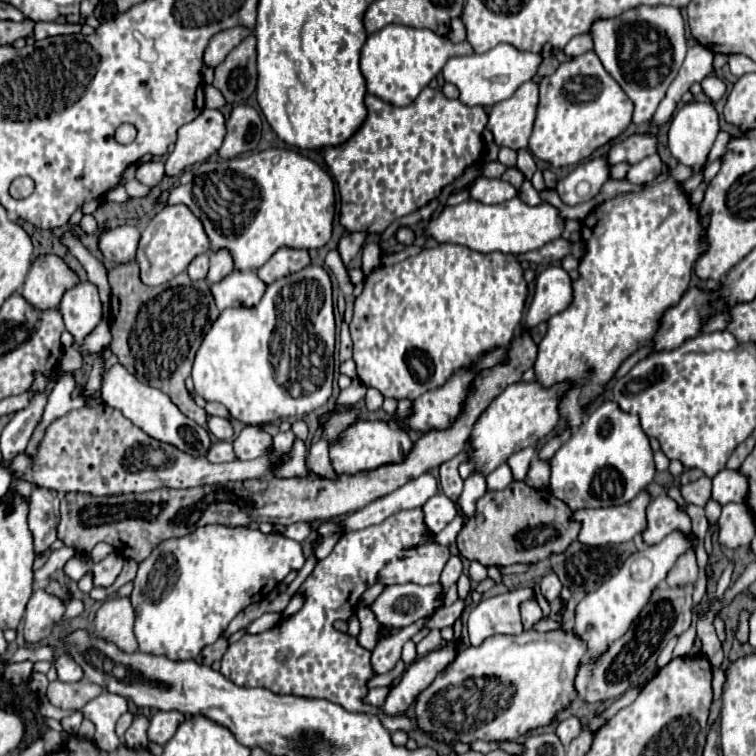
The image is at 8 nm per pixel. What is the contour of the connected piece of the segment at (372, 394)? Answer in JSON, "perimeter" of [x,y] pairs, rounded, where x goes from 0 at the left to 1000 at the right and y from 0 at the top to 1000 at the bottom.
{"perimeter":[[[485,515],[485,522],[483,522],[483,536],[488,544],[496,544],[501,541],[507,533],[507,522],[499,517],[499,515]]]}

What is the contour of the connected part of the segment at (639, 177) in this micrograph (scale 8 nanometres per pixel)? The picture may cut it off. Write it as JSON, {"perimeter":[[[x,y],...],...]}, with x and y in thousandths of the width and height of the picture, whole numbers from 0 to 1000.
{"perimeter":[[[858,205],[851,213],[835,218],[832,229],[829,229],[829,239],[840,242],[840,245],[853,245],[861,242],[864,237],[869,237],[874,231],[874,210],[872,205]]]}

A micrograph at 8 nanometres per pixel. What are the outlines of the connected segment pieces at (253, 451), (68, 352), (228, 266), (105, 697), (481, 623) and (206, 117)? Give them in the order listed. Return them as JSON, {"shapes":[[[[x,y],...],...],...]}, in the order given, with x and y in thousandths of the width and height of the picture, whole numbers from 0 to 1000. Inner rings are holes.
{"shapes":[[[[327,565],[308,586],[316,607],[340,607],[343,602],[353,602],[361,591],[358,575],[343,565]]],[[[86,459],[83,462],[83,470],[78,475],[78,485],[83,491],[104,491],[107,480],[110,480],[110,475],[107,475],[107,467],[102,459]]],[[[290,332],[290,335],[279,335],[279,353],[274,361],[274,374],[290,374],[290,369],[300,366],[308,358],[308,343],[303,337],[303,332]]],[[[136,914],[120,930],[115,930],[107,943],[126,959],[123,981],[136,993],[149,993],[161,984],[152,972],[155,951],[168,940],[168,925],[144,914]]],[[[702,776],[668,782],[663,787],[634,795],[618,821],[623,853],[636,853],[642,845],[657,837],[687,840],[692,835],[687,803],[692,795],[700,795],[700,792],[708,792],[708,784]]],[[[269,144],[263,155],[234,173],[229,202],[218,213],[221,231],[239,231],[247,221],[274,213],[298,181],[298,155],[290,144]]]]}

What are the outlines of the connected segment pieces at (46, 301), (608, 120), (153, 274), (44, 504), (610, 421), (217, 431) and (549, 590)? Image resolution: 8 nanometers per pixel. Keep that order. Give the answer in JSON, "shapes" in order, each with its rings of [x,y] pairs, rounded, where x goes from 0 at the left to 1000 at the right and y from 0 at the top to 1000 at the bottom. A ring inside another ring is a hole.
{"shapes":[[[[60,337],[44,345],[28,390],[36,396],[36,401],[52,406],[54,411],[62,406],[75,409],[83,388],[102,374],[104,364],[91,356],[83,343],[78,343],[75,337]]],[[[784,67],[742,83],[729,102],[721,102],[713,110],[713,118],[716,131],[700,197],[710,210],[724,213],[731,221],[755,221],[776,210],[787,197],[816,184],[835,163],[835,131],[800,94]]],[[[218,271],[187,308],[181,348],[187,353],[187,372],[192,377],[213,377],[242,361],[247,351],[266,335],[276,335],[276,316],[263,290],[242,271]]],[[[46,644],[38,657],[36,694],[44,708],[46,734],[57,734],[65,721],[75,713],[78,694],[78,657],[73,649],[60,644]]],[[[798,530],[782,541],[769,565],[729,604],[726,647],[758,676],[774,671],[811,671],[832,665],[866,631],[858,578],[845,562],[845,552],[821,544],[813,530]]],[[[279,552],[274,560],[274,567],[284,581],[292,581],[292,583],[306,583],[311,578],[308,562],[303,560],[303,554],[295,554],[295,552]]],[[[726,755],[726,758],[716,766],[713,779],[716,779],[716,784],[721,787],[724,795],[731,795],[731,792],[737,792],[739,784],[742,784],[742,771],[739,771],[737,761],[734,761],[731,755]]]]}

